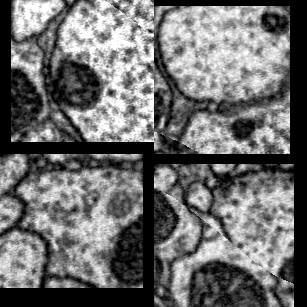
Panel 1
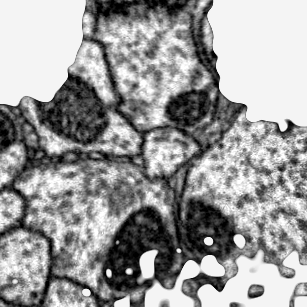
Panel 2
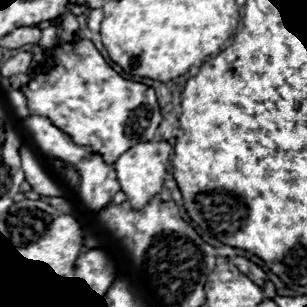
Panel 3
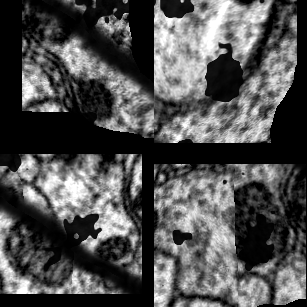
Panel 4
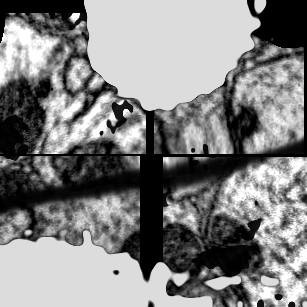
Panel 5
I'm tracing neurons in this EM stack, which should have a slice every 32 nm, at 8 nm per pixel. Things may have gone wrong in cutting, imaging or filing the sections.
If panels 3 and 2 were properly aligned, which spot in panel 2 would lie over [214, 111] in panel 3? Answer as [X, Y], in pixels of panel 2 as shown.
[252, 147]

